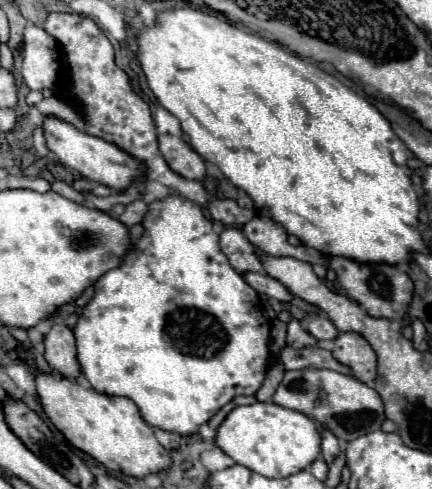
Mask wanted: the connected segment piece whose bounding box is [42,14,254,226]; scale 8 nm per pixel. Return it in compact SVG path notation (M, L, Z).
M50 14L46 18L46 22L42 24L42 28L48 34L52 34L62 48L64 60L68 62L70 76L72 76L72 86L70 86L68 94L74 100L74 104L80 108L80 112L88 124L88 134L98 136L110 144L116 144L120 150L124 150L126 154L130 154L132 158L140 160L146 166L146 172L128 188L114 192L110 196L92 196L90 202L94 208L112 216L114 204L130 204L132 200L144 198L146 184L156 180L168 188L176 190L184 198L200 204L202 208L206 208L210 212L212 220L218 220L226 226L242 226L254 218L254 210L240 208L236 204L236 200L210 194L202 182L186 180L168 168L166 160L162 158L162 154L158 150L158 136L156 136L156 128L154 128L154 120L150 116L148 104L132 92L126 72L122 72L114 62L112 44L90 18L84 18L78 14Z

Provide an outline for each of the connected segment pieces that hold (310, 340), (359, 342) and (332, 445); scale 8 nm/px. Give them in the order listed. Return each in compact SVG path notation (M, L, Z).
M294 318L288 322L288 340L286 342L292 348L306 348L306 346L316 346L318 344L318 340L308 330L304 330L302 324Z
M352 332L340 334L334 340L334 358L352 370L352 376L360 382L372 384L376 378L376 354L370 344Z
M320 424L320 436L322 436L322 458L326 462L332 462L340 454L338 438L332 436L332 432L324 424Z

